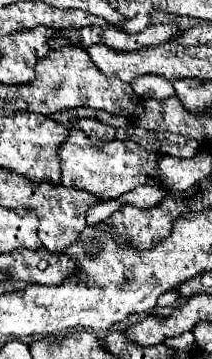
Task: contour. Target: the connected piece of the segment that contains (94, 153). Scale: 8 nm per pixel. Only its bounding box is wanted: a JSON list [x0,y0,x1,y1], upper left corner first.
[59,132,161,200]

